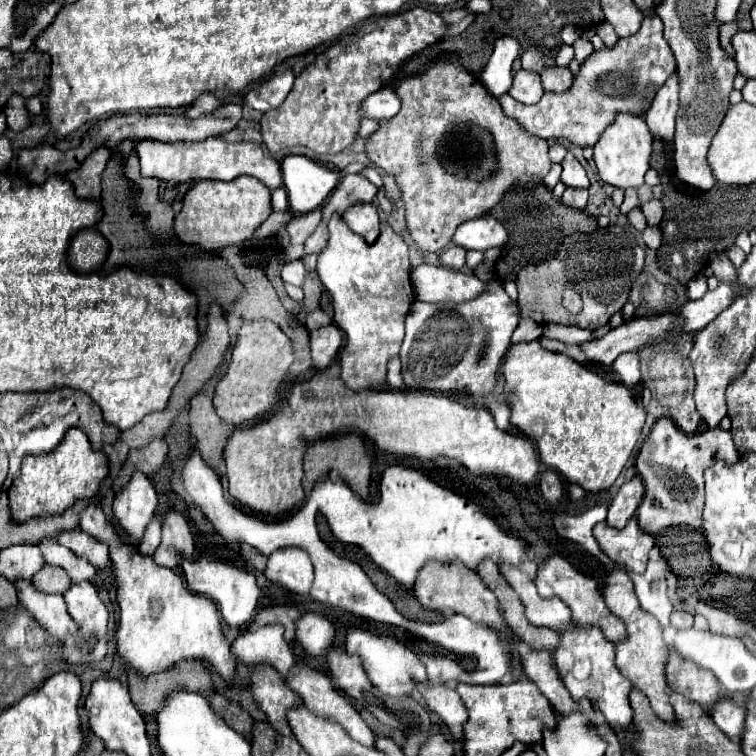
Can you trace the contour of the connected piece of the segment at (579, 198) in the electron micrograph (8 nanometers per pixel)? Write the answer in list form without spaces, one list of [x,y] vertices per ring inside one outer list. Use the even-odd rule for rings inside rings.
[[[566,189],[562,195],[562,203],[570,209],[578,209],[584,211],[586,209],[586,201],[588,201],[588,191],[578,191],[578,189]]]

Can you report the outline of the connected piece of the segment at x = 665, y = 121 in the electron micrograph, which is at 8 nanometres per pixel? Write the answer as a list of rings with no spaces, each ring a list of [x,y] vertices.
[[[678,71],[658,89],[652,107],[646,111],[646,123],[654,137],[670,141],[674,135],[674,119],[680,107],[680,77]]]

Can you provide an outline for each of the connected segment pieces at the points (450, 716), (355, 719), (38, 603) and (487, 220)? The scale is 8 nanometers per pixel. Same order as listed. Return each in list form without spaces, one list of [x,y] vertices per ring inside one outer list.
[[[428,685],[418,687],[422,697],[426,699],[428,707],[440,715],[440,719],[448,725],[452,737],[458,743],[464,743],[462,737],[462,723],[468,719],[468,713],[464,709],[464,703],[454,687],[450,685]]]
[[[296,665],[292,669],[292,675],[288,675],[288,685],[290,685],[292,691],[296,691],[298,695],[302,695],[304,705],[312,713],[316,713],[316,715],[320,715],[320,717],[324,717],[324,719],[328,719],[332,723],[338,723],[354,741],[358,741],[358,743],[362,743],[366,747],[374,747],[374,733],[372,733],[372,729],[362,721],[360,713],[348,703],[348,699],[332,685],[332,681],[330,681],[328,675],[324,675],[324,673],[316,671],[316,669],[310,669],[310,667]]]
[[[16,583],[18,599],[22,607],[34,617],[34,621],[58,643],[64,643],[68,635],[78,633],[78,625],[66,611],[62,595],[44,595],[38,593],[32,583]]]
[[[484,215],[462,223],[456,229],[452,243],[464,247],[466,251],[486,251],[488,247],[502,247],[506,239],[502,223],[498,223],[492,215]]]

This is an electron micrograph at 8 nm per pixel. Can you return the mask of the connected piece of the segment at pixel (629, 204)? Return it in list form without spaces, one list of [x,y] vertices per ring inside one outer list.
[[[626,189],[624,191],[624,201],[622,201],[622,205],[620,205],[620,213],[628,213],[632,207],[638,207],[640,203],[638,203],[638,197],[636,197],[636,189]]]

